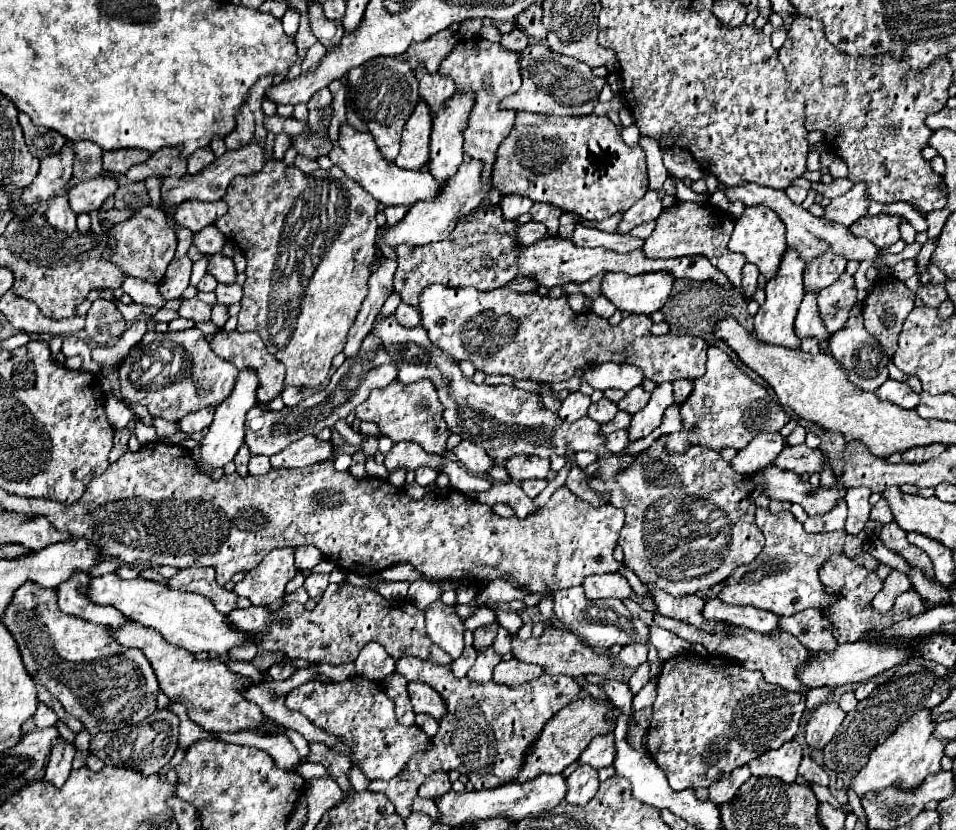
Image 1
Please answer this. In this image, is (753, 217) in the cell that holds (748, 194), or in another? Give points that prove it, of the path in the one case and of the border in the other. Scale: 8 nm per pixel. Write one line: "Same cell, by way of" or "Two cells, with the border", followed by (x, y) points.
Two cells, with the border (746, 207), (759, 206), (771, 209), (771, 212), (776, 213), (779, 220), (782, 220), (785, 225), (786, 241), (789, 246)

